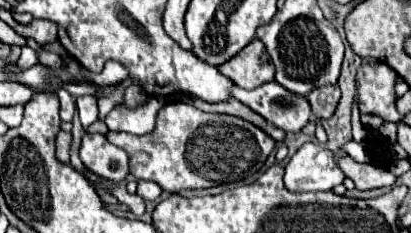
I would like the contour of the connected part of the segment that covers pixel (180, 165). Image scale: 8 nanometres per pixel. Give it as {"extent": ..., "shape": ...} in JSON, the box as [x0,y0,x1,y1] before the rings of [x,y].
{"extent":[107,101,275,192],"shape":[[[180,101],[167,104],[157,112],[155,128],[145,136],[133,136],[125,132],[107,132],[107,140],[117,148],[123,148],[129,156],[129,174],[137,180],[153,180],[167,192],[181,192],[193,188],[213,188],[229,182],[239,182],[261,170],[267,156],[275,148],[275,140],[261,128],[229,114],[209,114],[193,104]]]}

